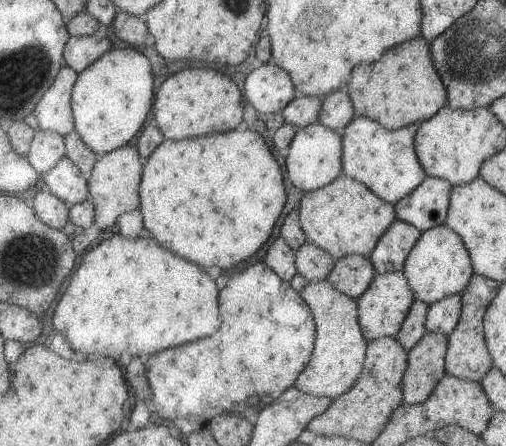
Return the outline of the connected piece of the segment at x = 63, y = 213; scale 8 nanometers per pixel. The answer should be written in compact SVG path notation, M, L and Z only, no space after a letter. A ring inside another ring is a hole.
M47 188L41 189L30 203L40 219L51 227L62 230L70 221L71 205Z

